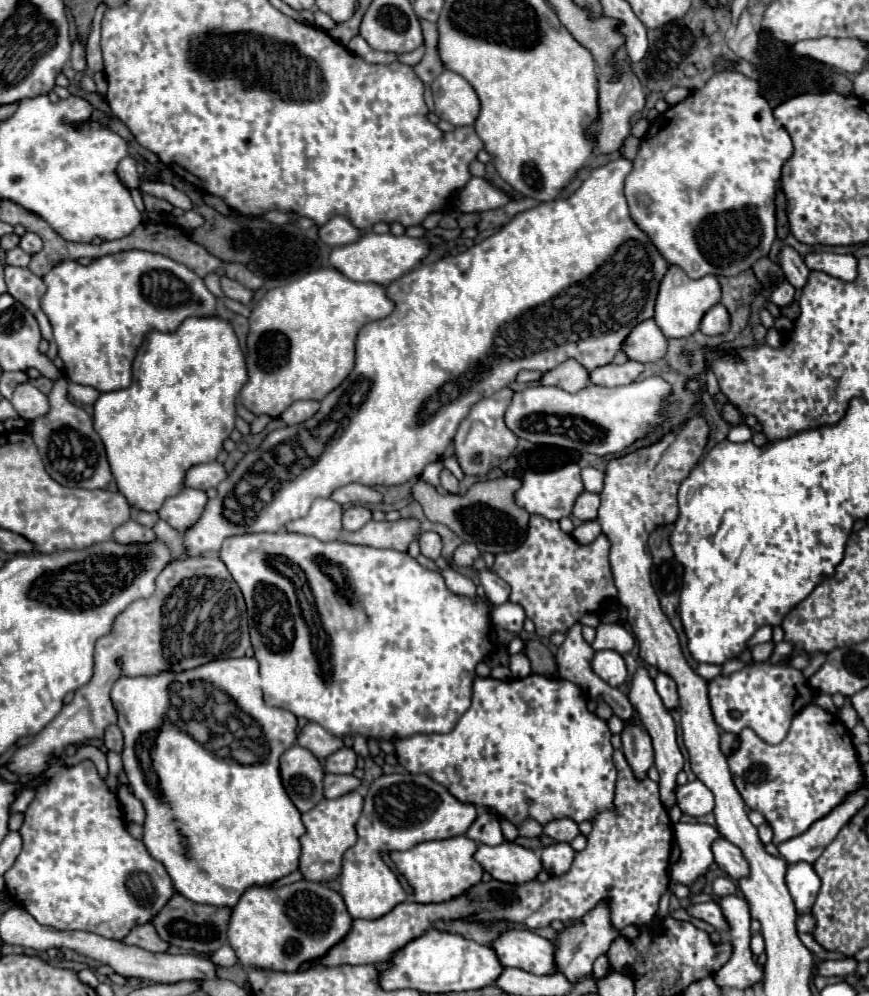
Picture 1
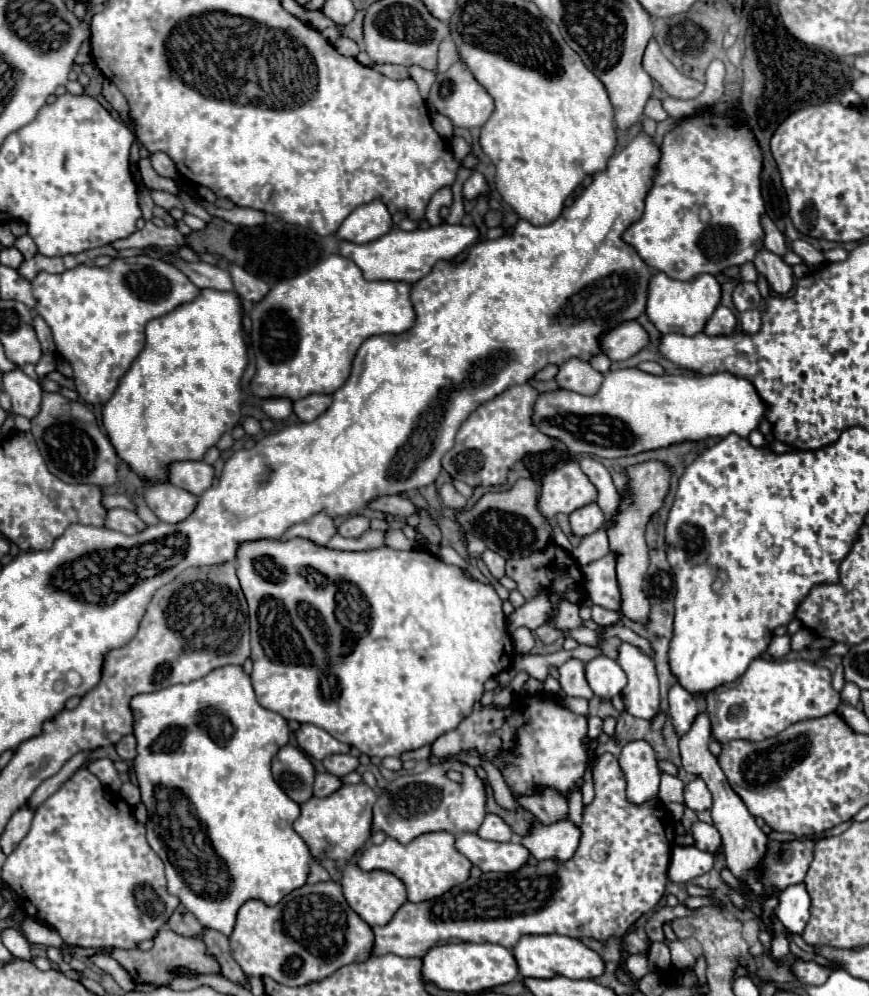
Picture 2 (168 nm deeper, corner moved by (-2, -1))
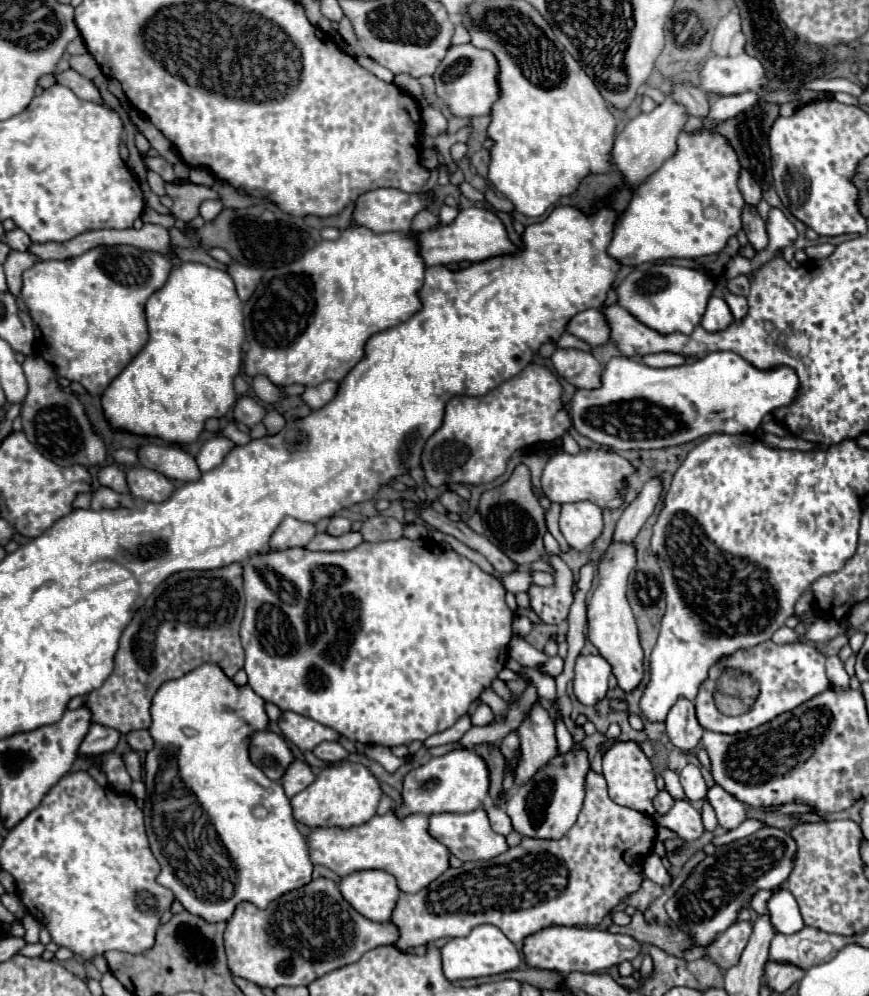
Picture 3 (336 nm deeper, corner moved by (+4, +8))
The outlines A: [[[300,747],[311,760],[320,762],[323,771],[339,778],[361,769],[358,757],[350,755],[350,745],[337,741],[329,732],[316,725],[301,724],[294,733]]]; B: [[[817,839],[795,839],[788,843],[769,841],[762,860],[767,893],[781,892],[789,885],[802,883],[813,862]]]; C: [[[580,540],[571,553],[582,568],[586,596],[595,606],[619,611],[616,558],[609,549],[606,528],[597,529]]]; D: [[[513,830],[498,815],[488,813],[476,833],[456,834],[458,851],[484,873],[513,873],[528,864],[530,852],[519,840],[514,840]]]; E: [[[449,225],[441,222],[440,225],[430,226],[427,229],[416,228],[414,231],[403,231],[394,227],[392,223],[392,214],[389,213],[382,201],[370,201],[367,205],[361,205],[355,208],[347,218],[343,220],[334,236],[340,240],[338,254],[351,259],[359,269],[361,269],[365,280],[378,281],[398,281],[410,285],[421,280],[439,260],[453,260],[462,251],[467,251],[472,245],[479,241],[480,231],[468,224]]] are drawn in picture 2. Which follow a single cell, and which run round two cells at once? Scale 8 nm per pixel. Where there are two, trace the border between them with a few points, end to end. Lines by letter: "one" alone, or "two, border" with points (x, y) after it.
A: two, border (348, 754), (329, 754), (319, 761)
B: one
C: two, border (609, 552), (600, 558), (588, 562), (582, 568)
D: two, border (475, 834), (489, 840), (514, 840)
E: two, border (394, 227), (369, 242), (354, 243), (348, 240), (340, 242)

